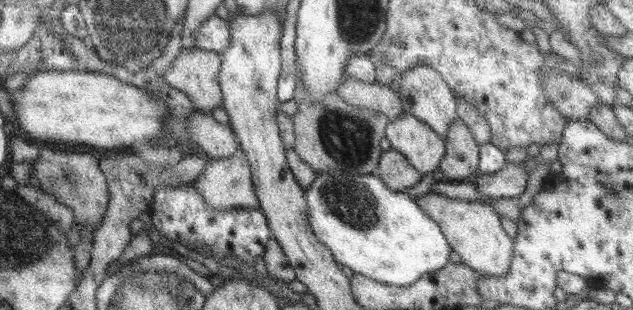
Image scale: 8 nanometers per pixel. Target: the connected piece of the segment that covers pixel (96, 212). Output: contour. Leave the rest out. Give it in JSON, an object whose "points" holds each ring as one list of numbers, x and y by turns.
{"points":[[39,148,38,160,32,164,32,170,28,183,38,185,40,189,49,192,57,197,61,204,71,208,74,212,75,224,82,226,79,235,80,239,87,237,93,244,94,236,90,232,98,226,98,220,106,212,108,205,108,189,106,178,98,166,98,160,92,154,82,154,82,152,62,152,62,150,50,150,50,148]]}

